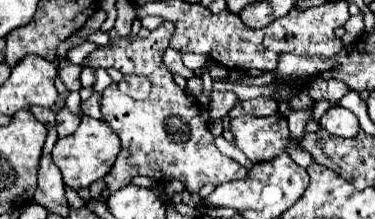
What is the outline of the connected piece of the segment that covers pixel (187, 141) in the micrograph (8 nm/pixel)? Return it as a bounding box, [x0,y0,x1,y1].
[82,21,248,195]

